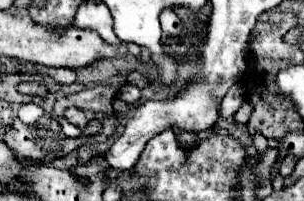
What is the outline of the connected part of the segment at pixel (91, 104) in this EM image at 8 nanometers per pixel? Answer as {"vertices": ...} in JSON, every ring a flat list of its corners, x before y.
{"vertices":[[95,87,95,89,87,89,87,91,81,91,77,95,69,95,69,97,63,97,55,103,55,109,51,111,55,119,61,119,63,117,63,111,67,107,77,107,81,111,91,111,91,113,107,113,111,115,113,109,111,109,111,101,113,97,117,95,117,91,113,87]]}

